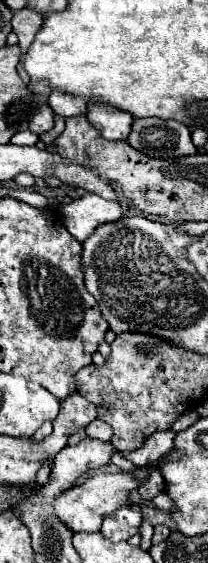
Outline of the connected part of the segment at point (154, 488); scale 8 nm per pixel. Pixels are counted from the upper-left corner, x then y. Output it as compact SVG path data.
M151 469L148 478L142 482L138 491L144 500L150 501L154 496L162 492L164 487L165 482L162 474L160 475L159 471Z

